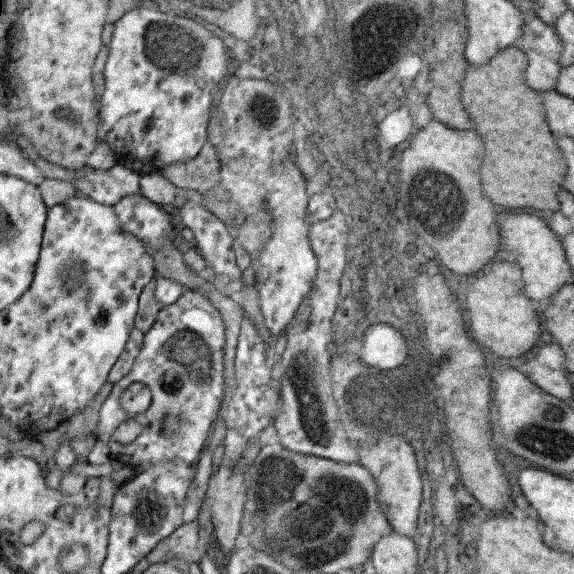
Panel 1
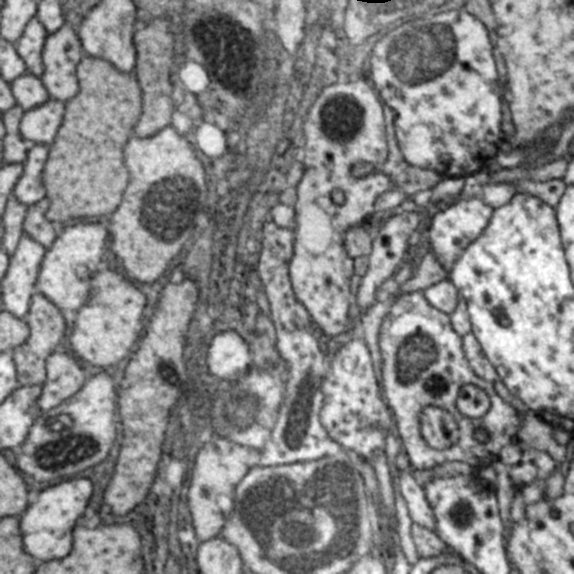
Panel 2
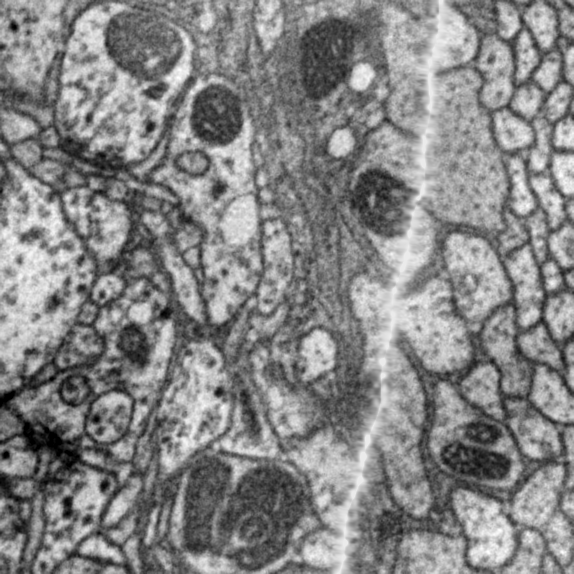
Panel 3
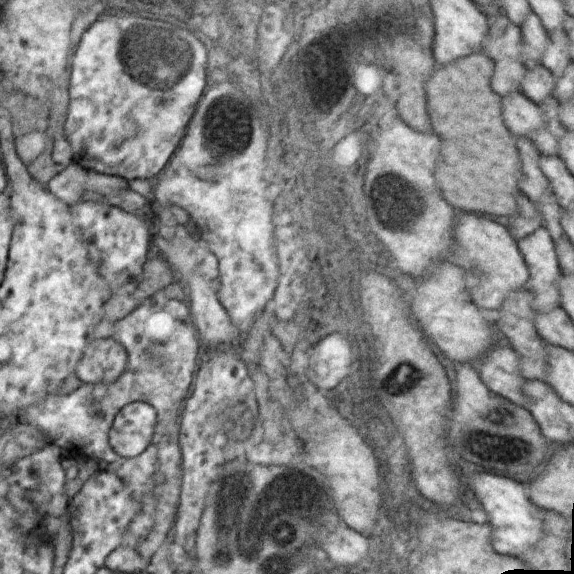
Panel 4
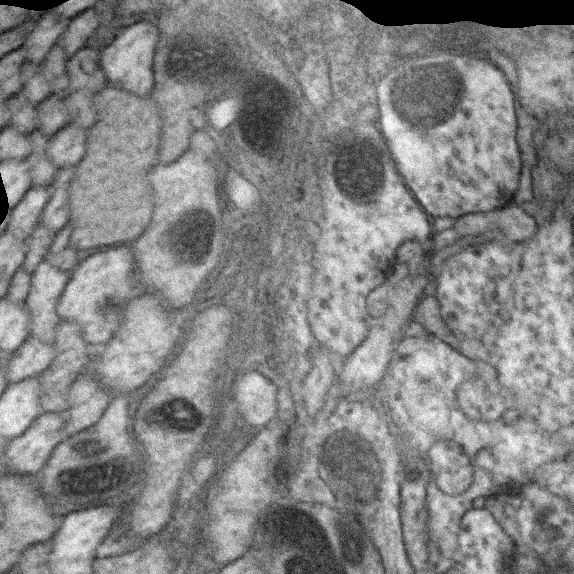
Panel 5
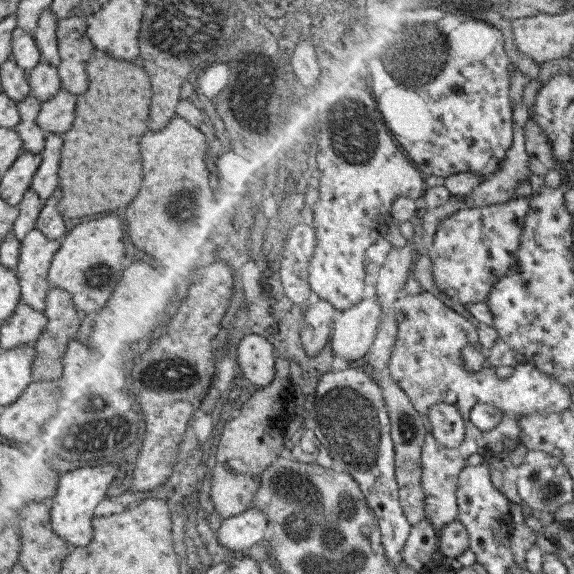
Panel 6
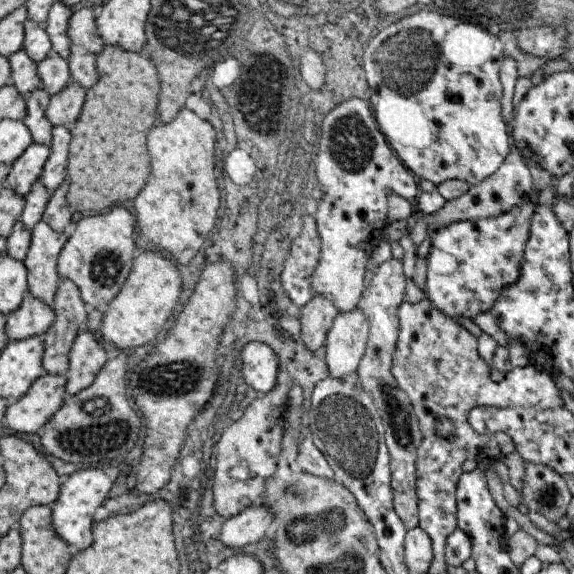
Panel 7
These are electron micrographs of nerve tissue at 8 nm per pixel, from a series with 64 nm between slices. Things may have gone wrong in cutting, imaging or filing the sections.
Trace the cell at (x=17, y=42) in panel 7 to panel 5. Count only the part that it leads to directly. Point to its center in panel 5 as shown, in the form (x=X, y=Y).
(x=8, y=80)

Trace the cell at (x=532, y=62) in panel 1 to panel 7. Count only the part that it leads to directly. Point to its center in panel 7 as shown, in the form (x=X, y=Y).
(x=84, y=43)

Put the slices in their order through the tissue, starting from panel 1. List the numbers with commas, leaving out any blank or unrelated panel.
1, 2, 3, 4, 5, 6, 7

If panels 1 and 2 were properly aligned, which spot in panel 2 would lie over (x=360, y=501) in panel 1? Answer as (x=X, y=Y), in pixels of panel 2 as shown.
(x=249, y=508)

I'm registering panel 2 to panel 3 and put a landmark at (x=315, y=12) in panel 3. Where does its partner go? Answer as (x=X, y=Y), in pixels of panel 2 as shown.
(x=249, y=16)

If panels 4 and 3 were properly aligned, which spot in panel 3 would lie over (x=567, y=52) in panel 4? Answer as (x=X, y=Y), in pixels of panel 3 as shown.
(x=555, y=67)

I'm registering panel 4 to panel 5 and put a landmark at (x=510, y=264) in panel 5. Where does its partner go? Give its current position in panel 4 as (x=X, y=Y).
(x=73, y=226)

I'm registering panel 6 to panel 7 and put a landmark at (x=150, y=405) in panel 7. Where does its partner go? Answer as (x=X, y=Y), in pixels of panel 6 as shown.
(x=154, y=400)

